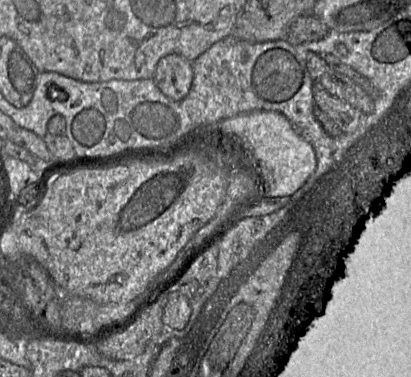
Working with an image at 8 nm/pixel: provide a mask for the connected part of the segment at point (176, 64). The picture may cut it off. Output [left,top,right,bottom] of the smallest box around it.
[153,54,193,101]

